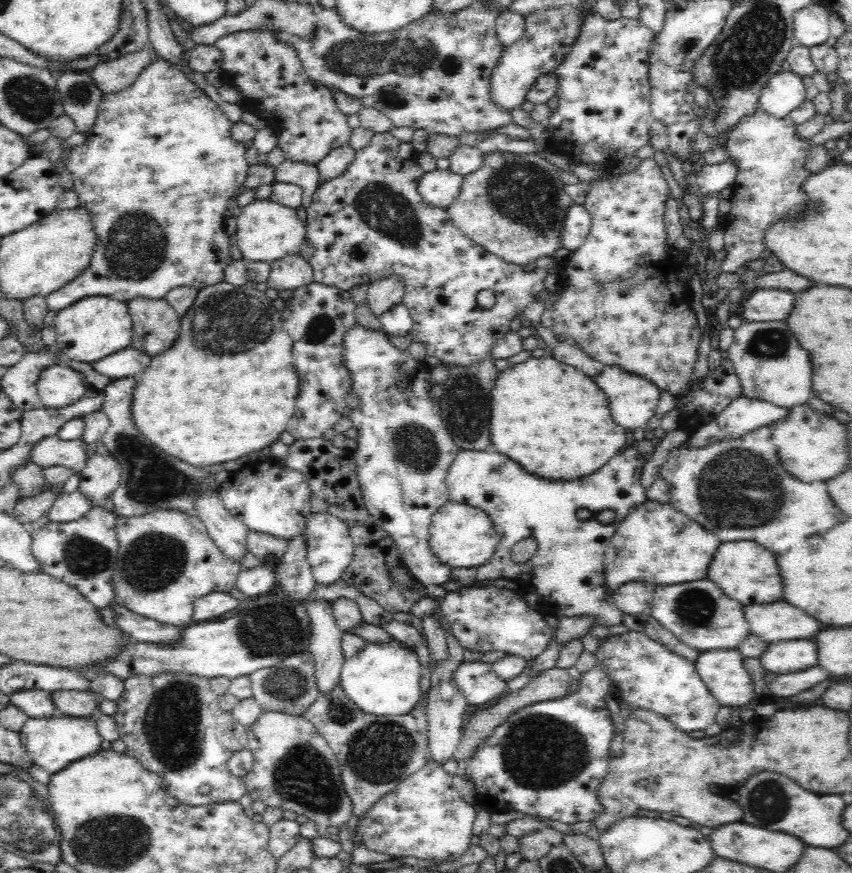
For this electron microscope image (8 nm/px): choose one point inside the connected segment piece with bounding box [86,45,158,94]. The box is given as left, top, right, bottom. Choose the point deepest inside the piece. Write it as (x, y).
(109, 77)

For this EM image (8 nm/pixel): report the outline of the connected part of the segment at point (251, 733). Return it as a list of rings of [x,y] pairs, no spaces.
[[[263,711],[254,721],[246,726],[247,750],[252,752],[254,762],[252,770],[243,779],[247,784],[247,795],[253,801],[260,800],[270,807],[278,807],[305,816],[316,825],[316,832],[320,837],[328,837],[328,828],[346,826],[353,814],[354,805],[348,797],[341,777],[339,762],[332,749],[318,734],[318,731],[303,716],[294,716],[290,713]]]

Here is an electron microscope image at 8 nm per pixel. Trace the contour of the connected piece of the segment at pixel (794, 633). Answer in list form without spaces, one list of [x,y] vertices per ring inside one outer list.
[[[788,602],[752,604],[744,608],[744,616],[750,632],[764,642],[802,640],[814,636],[820,630],[820,624],[814,618],[806,616]]]

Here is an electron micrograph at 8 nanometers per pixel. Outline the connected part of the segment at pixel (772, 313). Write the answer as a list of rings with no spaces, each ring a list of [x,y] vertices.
[[[756,288],[742,303],[743,322],[778,322],[788,316],[794,304],[794,294],[784,290],[762,290]]]

